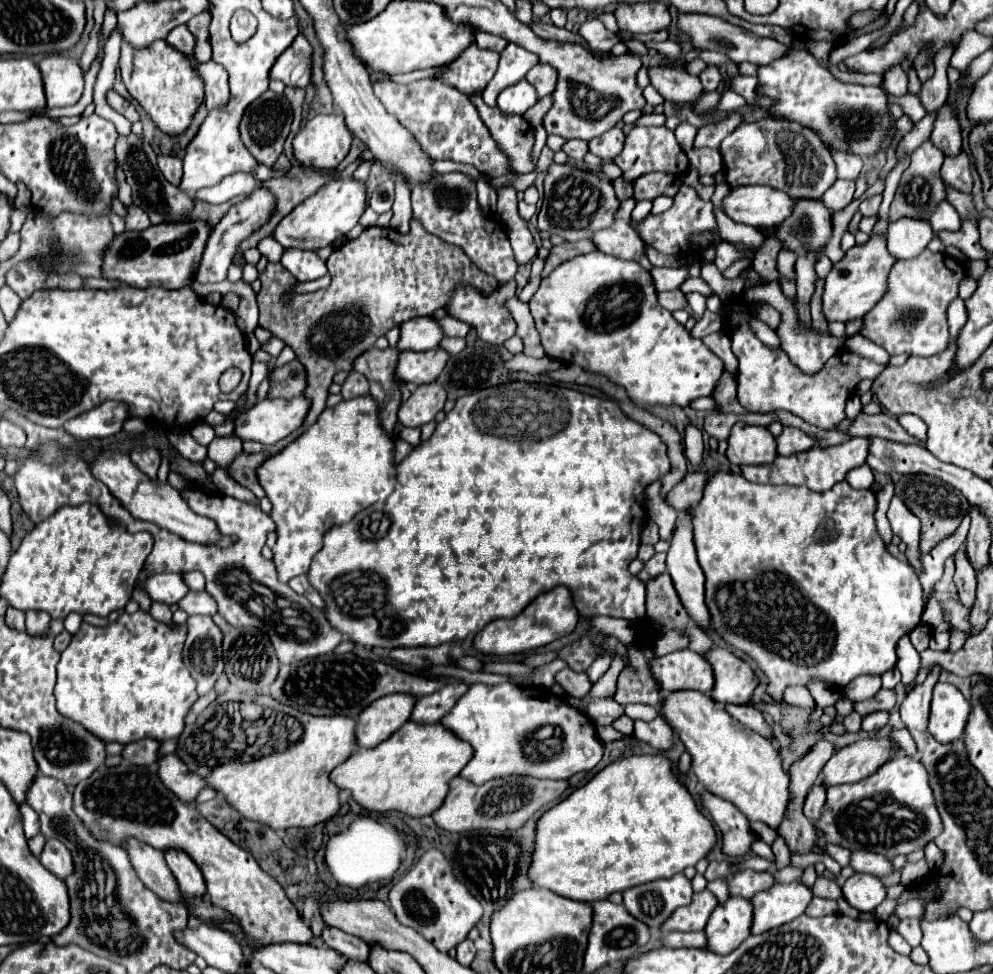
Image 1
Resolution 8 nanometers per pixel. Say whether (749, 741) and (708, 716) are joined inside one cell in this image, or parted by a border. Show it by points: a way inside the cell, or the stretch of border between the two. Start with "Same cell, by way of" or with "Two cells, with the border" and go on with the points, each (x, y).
Same cell, by way of (727, 729)

